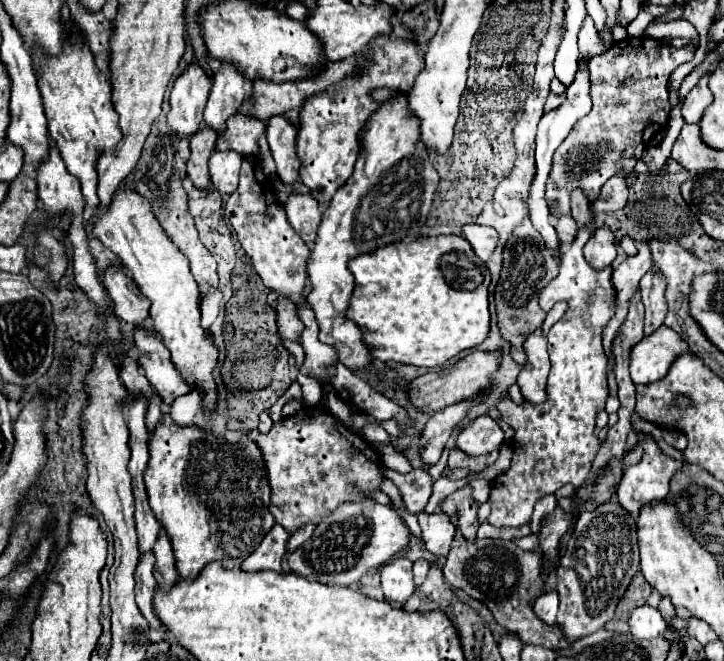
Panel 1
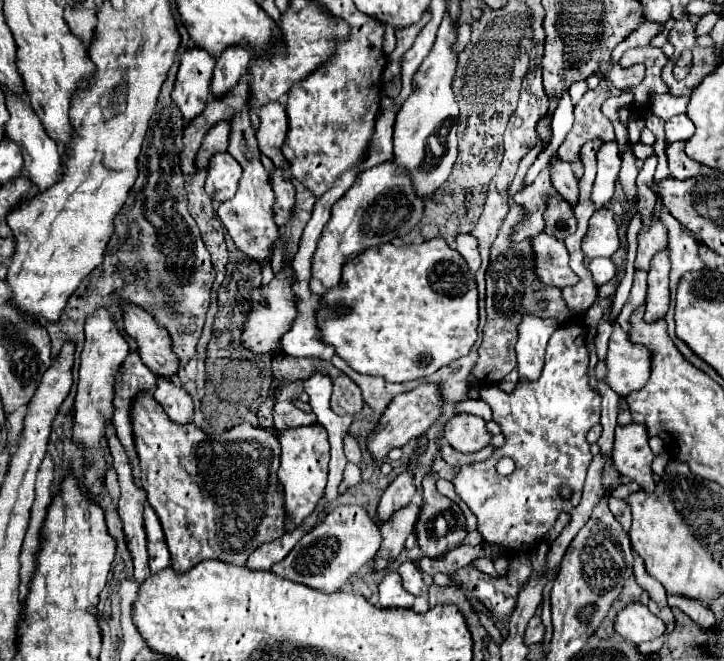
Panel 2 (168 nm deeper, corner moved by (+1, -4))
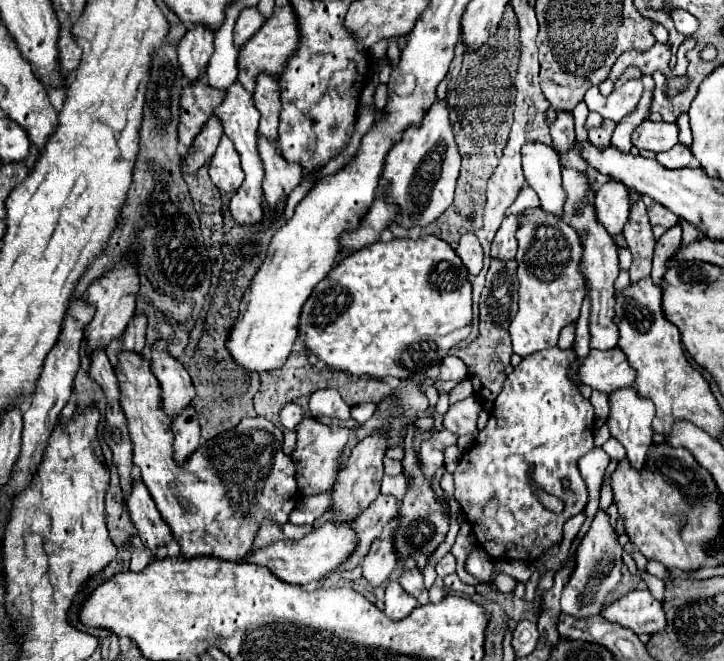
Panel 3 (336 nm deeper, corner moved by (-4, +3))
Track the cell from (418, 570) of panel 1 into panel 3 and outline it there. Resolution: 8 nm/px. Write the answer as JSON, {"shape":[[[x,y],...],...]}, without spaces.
{"shape":[[[416,567],[404,571],[404,573],[398,577],[398,583],[402,585],[402,589],[404,589],[406,593],[410,593],[412,597],[416,597],[420,605],[426,605],[426,603],[428,603],[428,591],[424,589],[422,573],[420,573]]]}

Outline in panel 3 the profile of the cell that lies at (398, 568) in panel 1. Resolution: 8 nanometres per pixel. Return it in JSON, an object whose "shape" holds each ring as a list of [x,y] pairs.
{"shape":[[[390,581],[386,587],[384,597],[384,613],[392,621],[400,621],[412,613],[412,609],[418,605],[418,601],[408,595],[396,581]]]}

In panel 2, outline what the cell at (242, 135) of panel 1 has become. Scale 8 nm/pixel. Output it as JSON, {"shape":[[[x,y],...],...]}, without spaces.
{"shape":[[[217,122],[209,134],[205,136],[201,148],[199,148],[199,154],[197,154],[197,168],[207,168],[209,160],[213,158],[213,154],[219,154],[219,152],[225,152],[227,150],[227,142],[229,142],[229,136],[231,136],[231,124],[229,122]]]}

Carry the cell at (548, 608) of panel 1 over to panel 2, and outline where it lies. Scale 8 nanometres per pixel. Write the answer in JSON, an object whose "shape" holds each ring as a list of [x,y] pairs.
{"shape":[[[533,616],[527,624],[527,632],[525,632],[525,644],[533,644],[533,642],[541,642],[545,636],[545,626],[541,624],[539,616]]]}

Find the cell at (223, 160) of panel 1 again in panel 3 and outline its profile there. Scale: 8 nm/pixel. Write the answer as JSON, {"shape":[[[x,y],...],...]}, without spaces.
{"shape":[[[226,135],[222,137],[222,141],[210,161],[210,177],[212,177],[212,183],[220,191],[230,191],[230,193],[238,191],[244,181],[244,171],[240,167],[238,153]]]}

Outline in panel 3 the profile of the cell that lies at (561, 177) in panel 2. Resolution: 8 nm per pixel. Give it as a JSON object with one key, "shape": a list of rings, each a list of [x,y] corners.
{"shape":[[[558,111],[556,121],[550,125],[550,135],[554,141],[554,147],[560,151],[570,151],[574,143],[574,117],[568,111]]]}

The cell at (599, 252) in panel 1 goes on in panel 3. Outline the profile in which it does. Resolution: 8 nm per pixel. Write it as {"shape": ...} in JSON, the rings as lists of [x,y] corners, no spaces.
{"shape":[[[612,179],[596,191],[594,207],[598,221],[610,235],[622,233],[630,215],[630,191],[624,187],[624,183],[616,183]]]}

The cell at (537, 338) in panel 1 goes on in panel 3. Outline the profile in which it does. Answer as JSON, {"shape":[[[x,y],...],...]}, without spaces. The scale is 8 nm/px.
{"shape":[[[540,207],[524,209],[520,213],[520,225],[516,231],[518,239],[518,313],[510,323],[512,347],[520,357],[528,357],[534,351],[554,347],[558,343],[560,331],[574,323],[580,315],[584,301],[584,279],[578,271],[582,245],[576,231],[548,215]]]}

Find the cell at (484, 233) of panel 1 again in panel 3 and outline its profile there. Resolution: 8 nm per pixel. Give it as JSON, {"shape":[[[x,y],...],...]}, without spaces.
{"shape":[[[472,233],[464,235],[458,243],[456,255],[462,259],[462,263],[470,275],[480,273],[480,269],[482,269],[482,247],[480,247],[480,241],[476,235],[472,235]]]}

